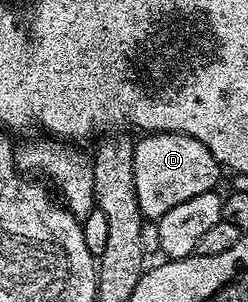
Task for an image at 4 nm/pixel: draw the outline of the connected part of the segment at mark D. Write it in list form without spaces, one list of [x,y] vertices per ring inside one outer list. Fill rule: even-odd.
[[[150,132],[133,146],[133,166],[135,167],[135,199],[139,201],[142,218],[159,219],[167,215],[171,207],[179,207],[195,195],[212,193],[218,188],[217,180],[223,174],[222,166],[217,164],[215,155],[199,143],[178,133]]]

